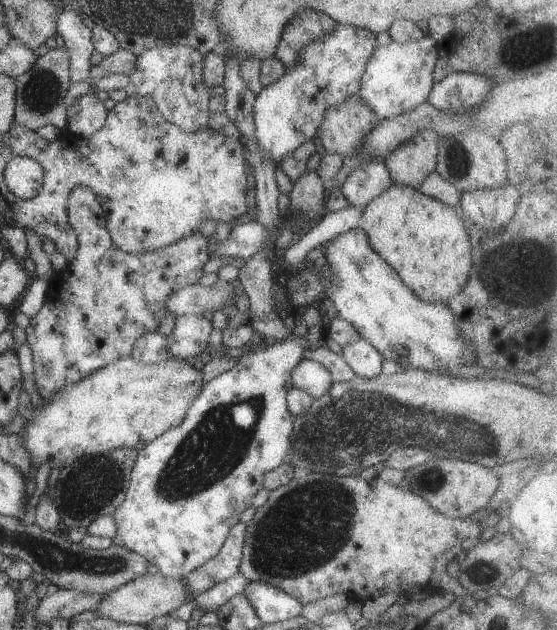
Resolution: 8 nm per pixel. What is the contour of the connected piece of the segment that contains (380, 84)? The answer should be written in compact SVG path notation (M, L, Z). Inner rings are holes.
M430 37L414 42L396 42L379 46L372 53L358 95L376 113L376 117L396 117L426 102L434 85L433 73L439 58L437 43Z

